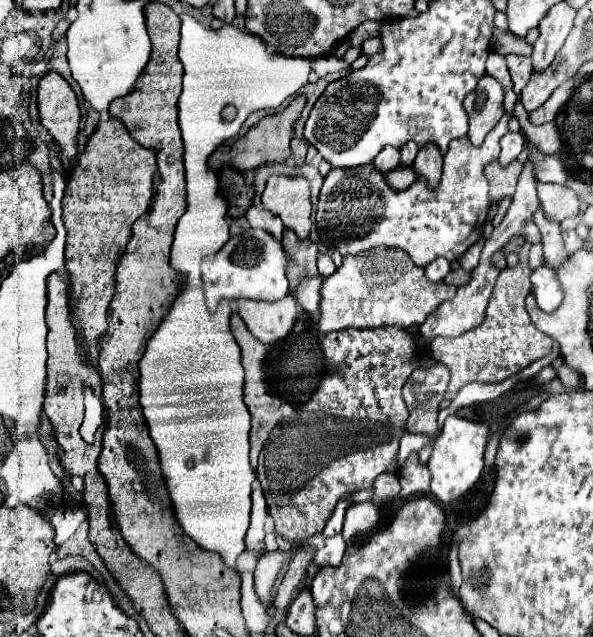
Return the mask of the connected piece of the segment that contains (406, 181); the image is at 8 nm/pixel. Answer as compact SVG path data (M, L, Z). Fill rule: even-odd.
M397 167L387 173L387 181L393 189L407 189L417 179L413 167Z

